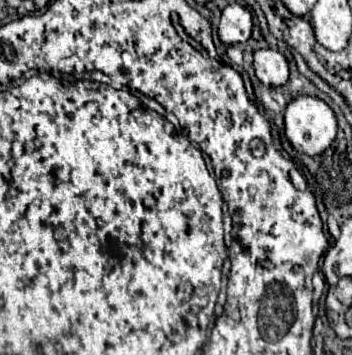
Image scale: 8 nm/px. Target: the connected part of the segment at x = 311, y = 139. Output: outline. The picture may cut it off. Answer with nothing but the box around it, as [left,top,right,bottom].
[284,96,336,154]

